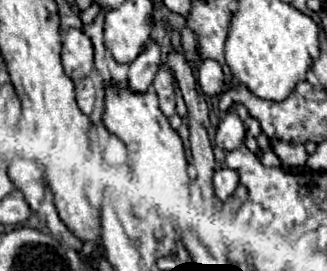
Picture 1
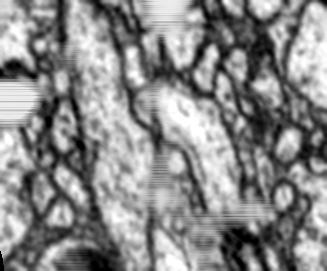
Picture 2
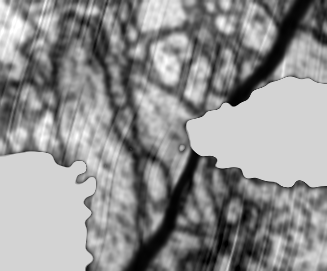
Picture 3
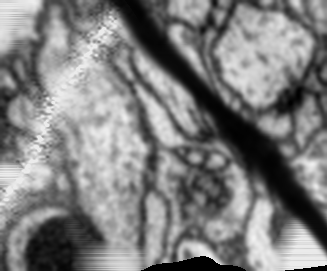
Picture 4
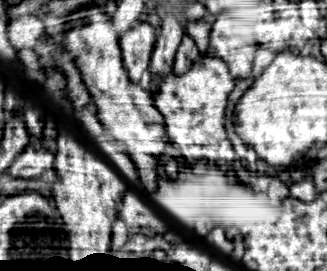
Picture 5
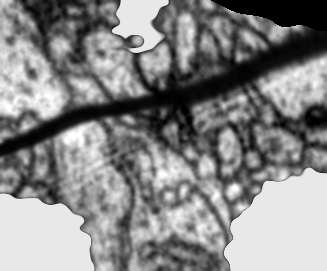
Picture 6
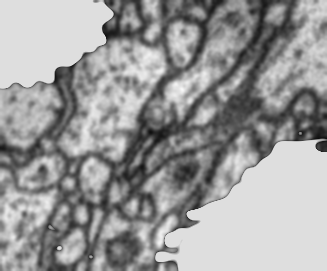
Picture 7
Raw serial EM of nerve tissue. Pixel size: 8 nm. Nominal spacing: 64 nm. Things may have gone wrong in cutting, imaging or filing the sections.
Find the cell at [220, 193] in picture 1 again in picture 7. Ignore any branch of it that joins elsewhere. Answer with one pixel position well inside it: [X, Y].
[69, 249]

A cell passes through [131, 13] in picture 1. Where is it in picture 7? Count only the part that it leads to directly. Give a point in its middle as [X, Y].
[183, 37]

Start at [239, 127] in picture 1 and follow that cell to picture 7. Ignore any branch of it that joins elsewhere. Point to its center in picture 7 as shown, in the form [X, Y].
[95, 174]

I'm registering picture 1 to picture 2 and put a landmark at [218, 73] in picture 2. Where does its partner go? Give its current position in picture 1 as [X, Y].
[158, 61]

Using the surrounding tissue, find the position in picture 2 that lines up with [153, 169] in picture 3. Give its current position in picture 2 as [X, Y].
[177, 153]

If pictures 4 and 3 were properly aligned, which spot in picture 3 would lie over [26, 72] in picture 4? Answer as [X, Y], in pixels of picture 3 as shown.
[53, 96]

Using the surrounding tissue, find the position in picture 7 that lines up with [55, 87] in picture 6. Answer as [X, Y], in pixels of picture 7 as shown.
[281, 60]

